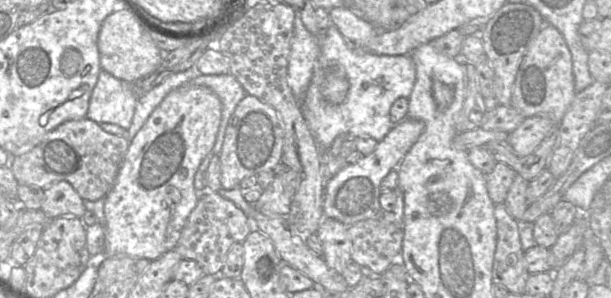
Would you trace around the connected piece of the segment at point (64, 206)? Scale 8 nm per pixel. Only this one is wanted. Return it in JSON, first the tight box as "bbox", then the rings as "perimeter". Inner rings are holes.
{"bbox":[41,181,86,219],"perimeter":[[[59,181],[44,188],[41,210],[51,219],[61,216],[81,218],[86,212],[84,200],[66,181]]]}

